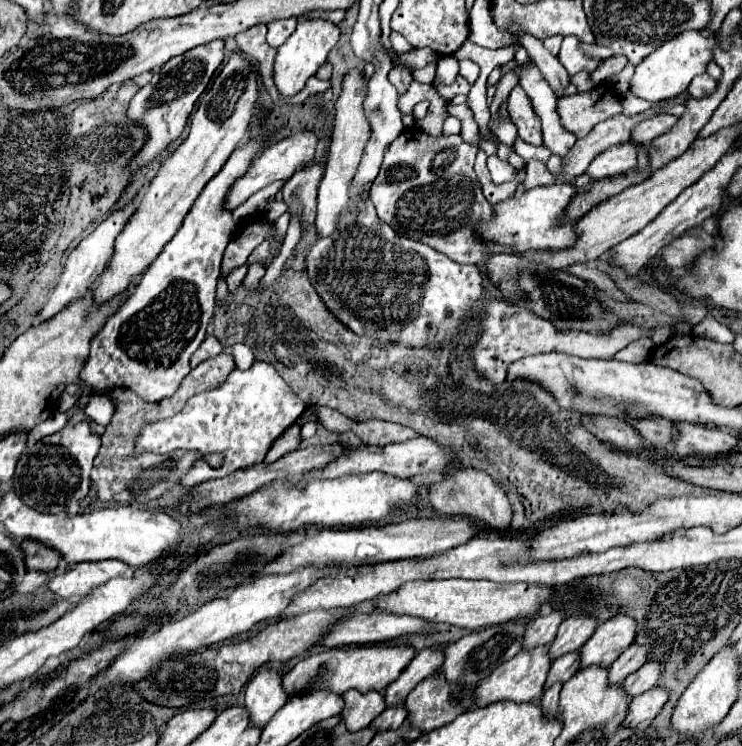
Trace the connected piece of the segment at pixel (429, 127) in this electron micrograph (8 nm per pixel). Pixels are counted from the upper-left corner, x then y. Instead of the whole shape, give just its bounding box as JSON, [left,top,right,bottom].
[418,99,448,135]

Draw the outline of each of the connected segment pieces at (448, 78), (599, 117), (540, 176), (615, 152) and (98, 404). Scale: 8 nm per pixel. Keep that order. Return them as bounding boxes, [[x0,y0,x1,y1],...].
[[436,57,458,83],[556,85,622,139],[523,160,556,189],[584,143,638,179],[84,393,114,427]]

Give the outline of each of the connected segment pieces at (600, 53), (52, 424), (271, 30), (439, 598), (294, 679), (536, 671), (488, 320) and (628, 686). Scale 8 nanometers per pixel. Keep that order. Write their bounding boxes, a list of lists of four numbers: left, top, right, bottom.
[[580,43,614,59],[24,411,70,454],[266,19,296,47],[374,579,552,629],[282,643,416,695],[474,645,552,707],[470,301,650,383],[624,661,664,699]]

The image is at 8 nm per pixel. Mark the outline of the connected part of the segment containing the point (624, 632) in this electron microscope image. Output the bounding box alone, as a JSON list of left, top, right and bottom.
[582,615,636,667]

